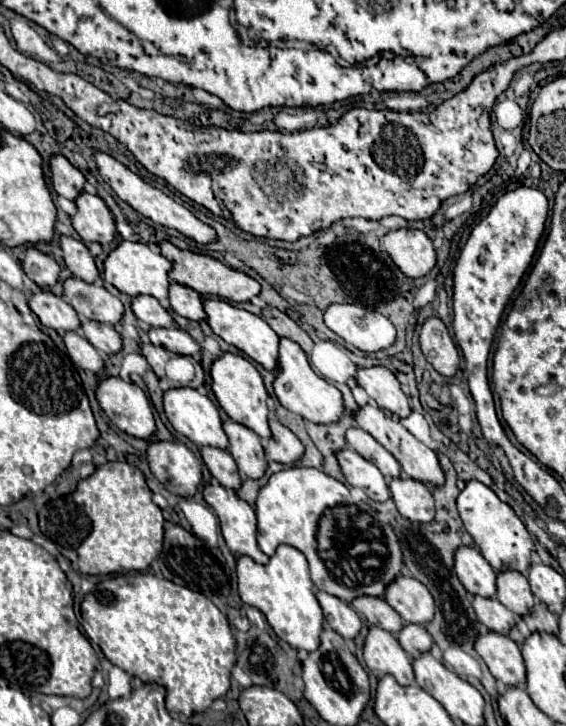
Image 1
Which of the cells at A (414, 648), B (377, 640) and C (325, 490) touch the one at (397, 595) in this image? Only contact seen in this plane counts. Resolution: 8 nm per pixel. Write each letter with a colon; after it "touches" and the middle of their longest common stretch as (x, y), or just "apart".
A: touches (415, 624)
B: apart
C: touches (389, 584)

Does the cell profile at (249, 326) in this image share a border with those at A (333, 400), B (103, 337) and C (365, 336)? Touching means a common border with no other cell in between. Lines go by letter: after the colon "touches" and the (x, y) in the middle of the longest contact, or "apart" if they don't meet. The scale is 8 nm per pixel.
A: touches (278, 355)
B: apart
C: apart

